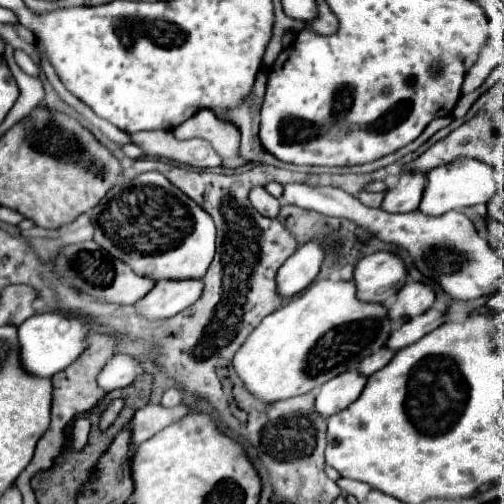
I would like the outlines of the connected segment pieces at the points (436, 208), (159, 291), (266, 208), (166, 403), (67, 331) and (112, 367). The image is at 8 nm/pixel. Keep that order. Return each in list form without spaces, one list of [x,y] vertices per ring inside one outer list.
[[[458,159],[454,163],[436,167],[426,175],[426,187],[418,209],[428,217],[438,217],[452,209],[464,209],[478,203],[488,203],[496,195],[496,183],[492,173],[494,173],[492,167],[476,159]]]
[[[160,281],[134,305],[134,309],[142,319],[160,321],[184,311],[200,293],[202,281]]]
[[[254,187],[250,191],[250,201],[252,201],[254,209],[258,213],[262,213],[264,217],[278,217],[278,213],[280,213],[280,201],[276,197],[272,197],[264,187]]]
[[[176,387],[168,389],[168,391],[164,393],[164,397],[162,397],[162,407],[176,407],[176,405],[180,405],[180,403],[182,403],[182,393],[180,393]]]
[[[56,311],[38,313],[18,327],[20,365],[32,377],[52,377],[78,359],[78,355],[86,349],[86,335],[88,325],[84,325],[76,317],[68,317]]]
[[[114,355],[112,361],[108,361],[108,365],[104,365],[104,369],[98,373],[96,383],[100,385],[100,389],[106,389],[108,393],[120,387],[126,387],[134,381],[138,369],[138,361],[128,357],[128,355]]]

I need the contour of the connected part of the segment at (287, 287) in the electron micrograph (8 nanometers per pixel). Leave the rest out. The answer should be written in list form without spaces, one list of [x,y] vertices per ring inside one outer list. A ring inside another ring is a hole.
[[[308,241],[296,249],[296,253],[278,269],[276,291],[280,299],[288,299],[304,291],[318,275],[322,265],[322,245],[318,241]]]

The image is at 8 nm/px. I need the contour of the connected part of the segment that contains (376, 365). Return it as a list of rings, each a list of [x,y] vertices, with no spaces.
[[[382,347],[378,353],[372,353],[372,355],[368,355],[364,361],[360,361],[360,365],[356,367],[356,371],[358,373],[362,373],[364,377],[370,377],[372,373],[376,373],[378,369],[382,369],[390,359],[392,359],[392,351],[390,349],[386,349],[386,347]]]

